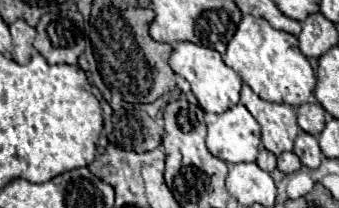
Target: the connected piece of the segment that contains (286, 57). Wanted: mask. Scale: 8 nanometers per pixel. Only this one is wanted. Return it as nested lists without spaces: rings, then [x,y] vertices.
[[[244,16],[236,34],[228,42],[224,62],[234,68],[240,78],[266,102],[300,106],[308,102],[314,88],[316,76],[308,58],[298,50],[298,38],[272,28],[264,18]]]

